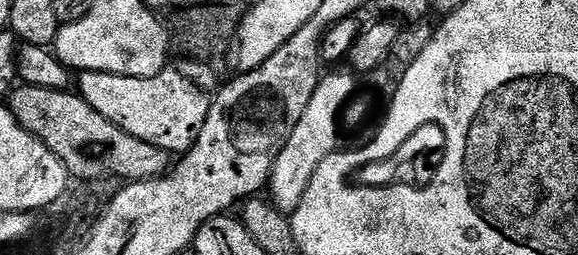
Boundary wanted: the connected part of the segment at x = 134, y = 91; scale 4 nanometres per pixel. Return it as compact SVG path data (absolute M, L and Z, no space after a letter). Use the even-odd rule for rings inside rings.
M172 67L162 69L154 77L81 71L76 74L75 89L99 111L99 115L103 115L103 119L127 131L127 135L143 139L143 143L151 143L170 155L184 155L197 142L203 123L207 123L211 104L210 94L205 94L195 82L188 81Z

